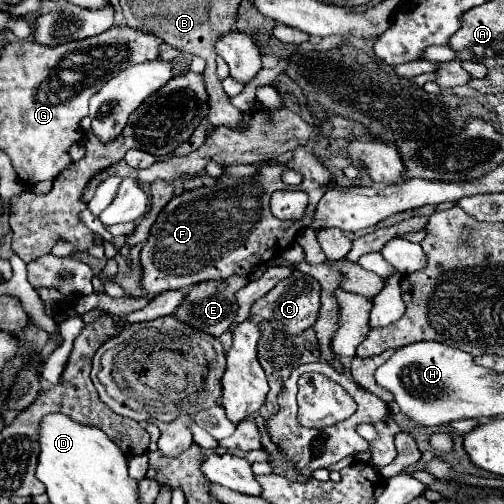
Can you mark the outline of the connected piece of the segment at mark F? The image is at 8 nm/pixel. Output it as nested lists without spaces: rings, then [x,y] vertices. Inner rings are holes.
[[[296,146],[286,164],[264,160],[256,164],[224,166],[222,176],[216,178],[212,188],[202,186],[174,196],[156,218],[150,238],[140,252],[142,290],[148,296],[158,296],[168,290],[190,290],[200,282],[226,280],[234,274],[250,276],[254,266],[260,266],[290,248],[300,226],[288,226],[288,222],[280,222],[270,212],[272,192],[288,188],[280,180],[286,166],[304,174],[304,182],[296,190],[304,190],[310,196],[310,206],[316,206],[330,186],[332,174],[306,146]]]

